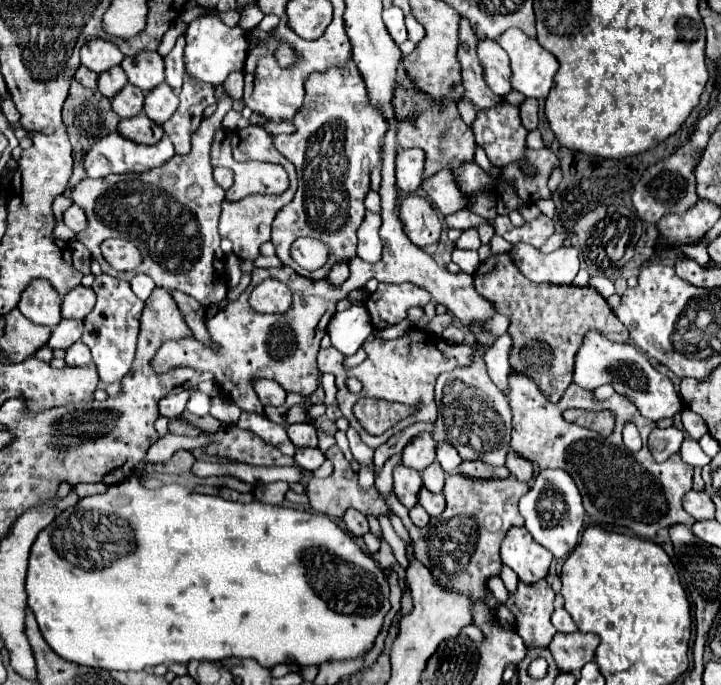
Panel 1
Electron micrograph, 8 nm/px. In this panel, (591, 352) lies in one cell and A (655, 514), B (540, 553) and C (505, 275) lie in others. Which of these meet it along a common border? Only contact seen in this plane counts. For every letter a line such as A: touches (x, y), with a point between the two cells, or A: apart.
A: touches (635, 406)
B: apart
C: touches (582, 344)

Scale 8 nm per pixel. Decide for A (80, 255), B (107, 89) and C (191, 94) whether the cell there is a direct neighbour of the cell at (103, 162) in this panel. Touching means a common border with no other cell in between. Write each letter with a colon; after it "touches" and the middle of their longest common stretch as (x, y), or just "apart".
A: apart
B: apart
C: touches (171, 142)

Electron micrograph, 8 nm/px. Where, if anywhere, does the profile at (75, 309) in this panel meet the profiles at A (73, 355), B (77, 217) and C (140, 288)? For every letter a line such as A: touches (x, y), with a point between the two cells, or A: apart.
A: apart
B: apart
C: apart

